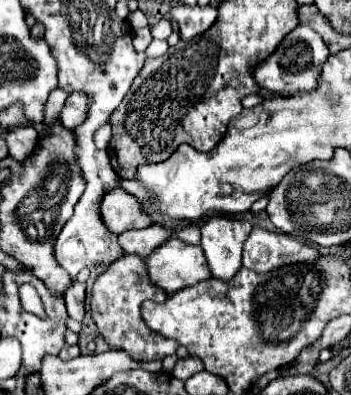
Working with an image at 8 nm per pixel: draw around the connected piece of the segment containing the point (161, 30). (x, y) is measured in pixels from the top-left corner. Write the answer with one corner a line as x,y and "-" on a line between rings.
161,19
157,25
151,25
151,33
155,39
167,39
173,33
173,29
167,19

